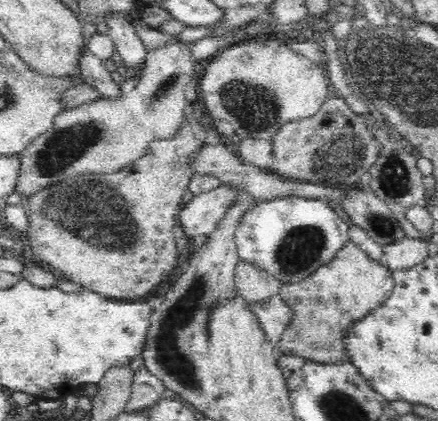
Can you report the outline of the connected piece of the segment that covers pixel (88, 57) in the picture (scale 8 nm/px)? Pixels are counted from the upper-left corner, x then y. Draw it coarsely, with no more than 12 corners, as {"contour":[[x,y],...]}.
{"contour":[[85,45],[79,68],[102,98],[122,94],[118,78]]}

